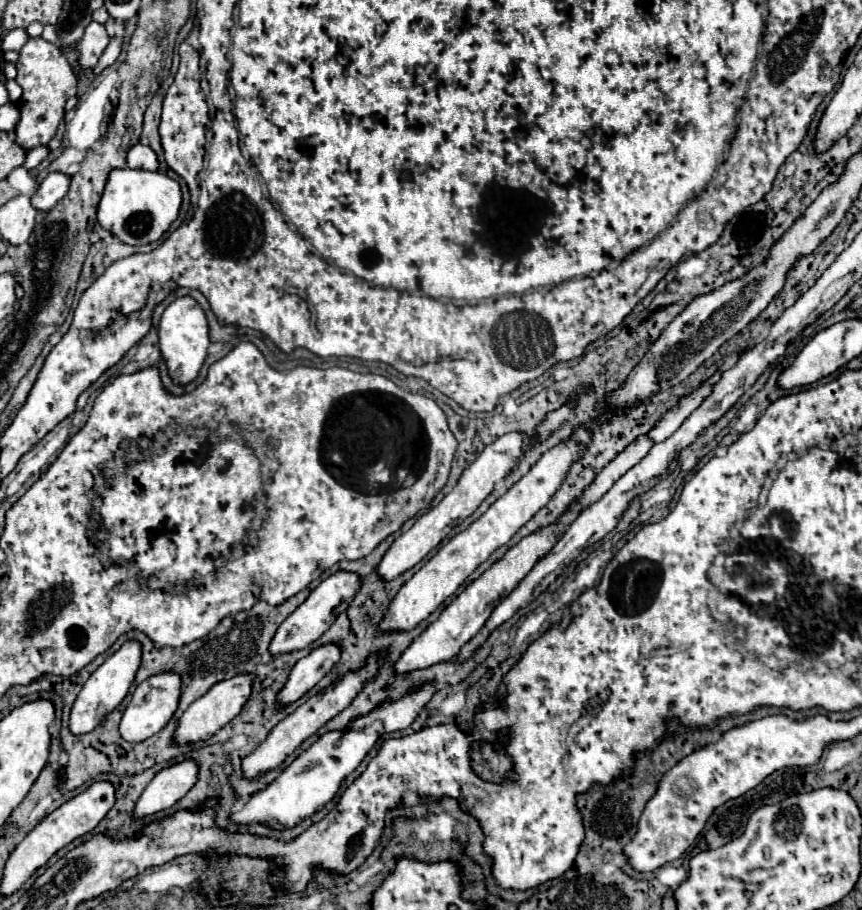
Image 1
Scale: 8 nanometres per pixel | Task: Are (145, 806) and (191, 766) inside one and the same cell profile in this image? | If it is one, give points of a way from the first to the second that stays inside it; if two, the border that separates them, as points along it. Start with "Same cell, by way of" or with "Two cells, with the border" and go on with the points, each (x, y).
Same cell, by way of (165, 781)

